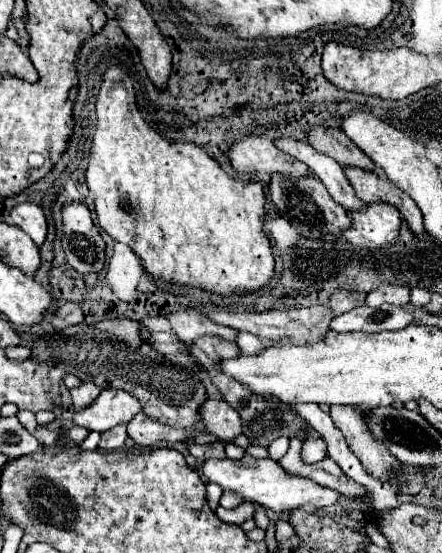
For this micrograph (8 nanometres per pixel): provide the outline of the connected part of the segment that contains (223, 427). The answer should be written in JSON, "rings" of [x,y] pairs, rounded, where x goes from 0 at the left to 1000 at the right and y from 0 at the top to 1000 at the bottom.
{"rings":[[[471,722],[457,740],[457,765],[462,765],[462,779],[489,787],[498,797],[516,801],[525,797],[534,787],[548,783],[548,765],[543,765],[543,750],[511,729],[511,725],[484,725]]]}

